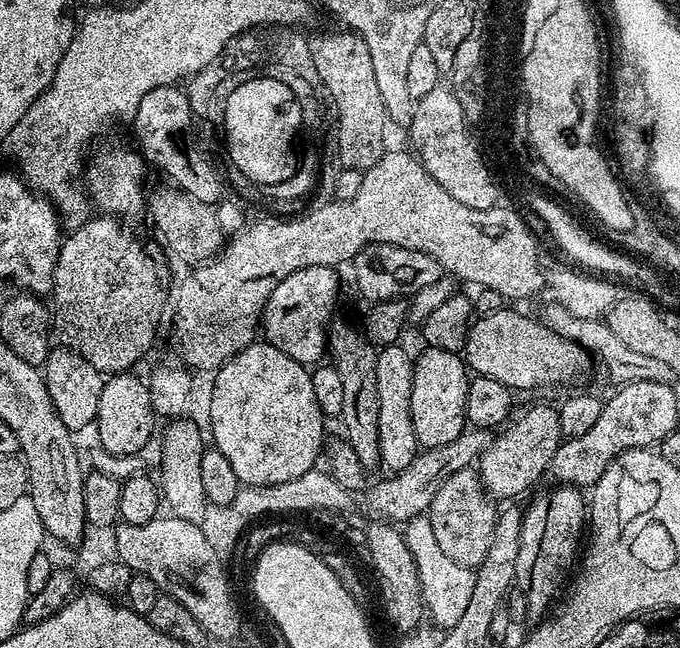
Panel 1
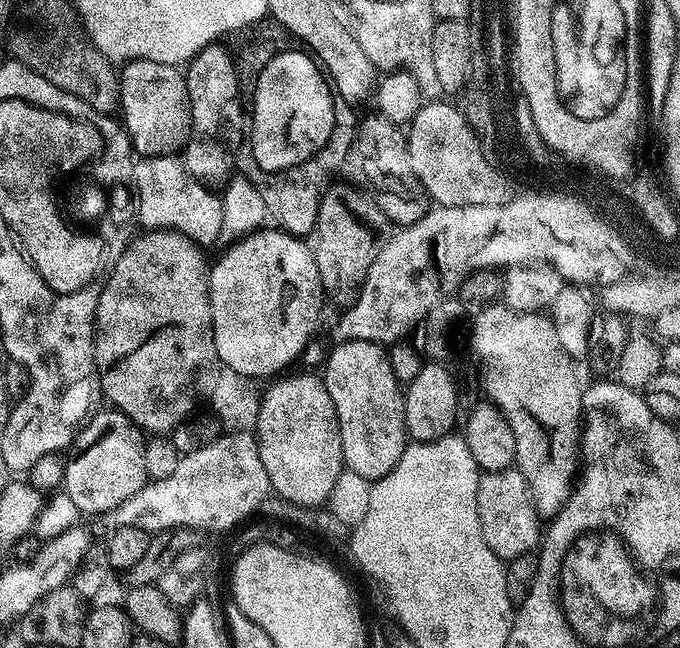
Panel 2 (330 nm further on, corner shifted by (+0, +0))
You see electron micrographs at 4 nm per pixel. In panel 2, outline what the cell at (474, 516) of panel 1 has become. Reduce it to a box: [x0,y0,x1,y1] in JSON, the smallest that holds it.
[478,466,542,561]

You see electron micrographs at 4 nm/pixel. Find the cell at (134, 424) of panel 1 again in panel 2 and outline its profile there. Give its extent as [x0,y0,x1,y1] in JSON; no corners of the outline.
[62,410,149,517]

